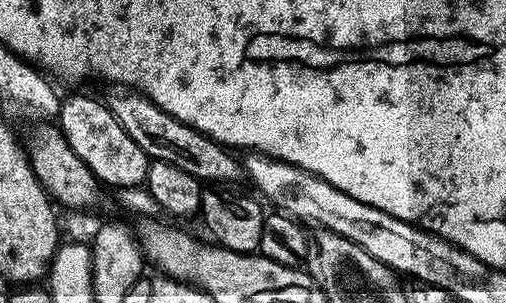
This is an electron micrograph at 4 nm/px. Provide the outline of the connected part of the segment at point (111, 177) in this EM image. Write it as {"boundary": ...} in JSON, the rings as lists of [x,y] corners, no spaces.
{"boundary":[[[71,95],[62,100],[59,114],[57,116],[57,126],[63,132],[65,141],[77,157],[88,169],[95,174],[95,178],[100,184],[107,183],[114,189],[124,187],[142,187],[147,182],[147,170],[151,164],[146,153],[121,129],[121,121],[113,117],[111,110],[107,108],[102,98],[91,95]]]}

